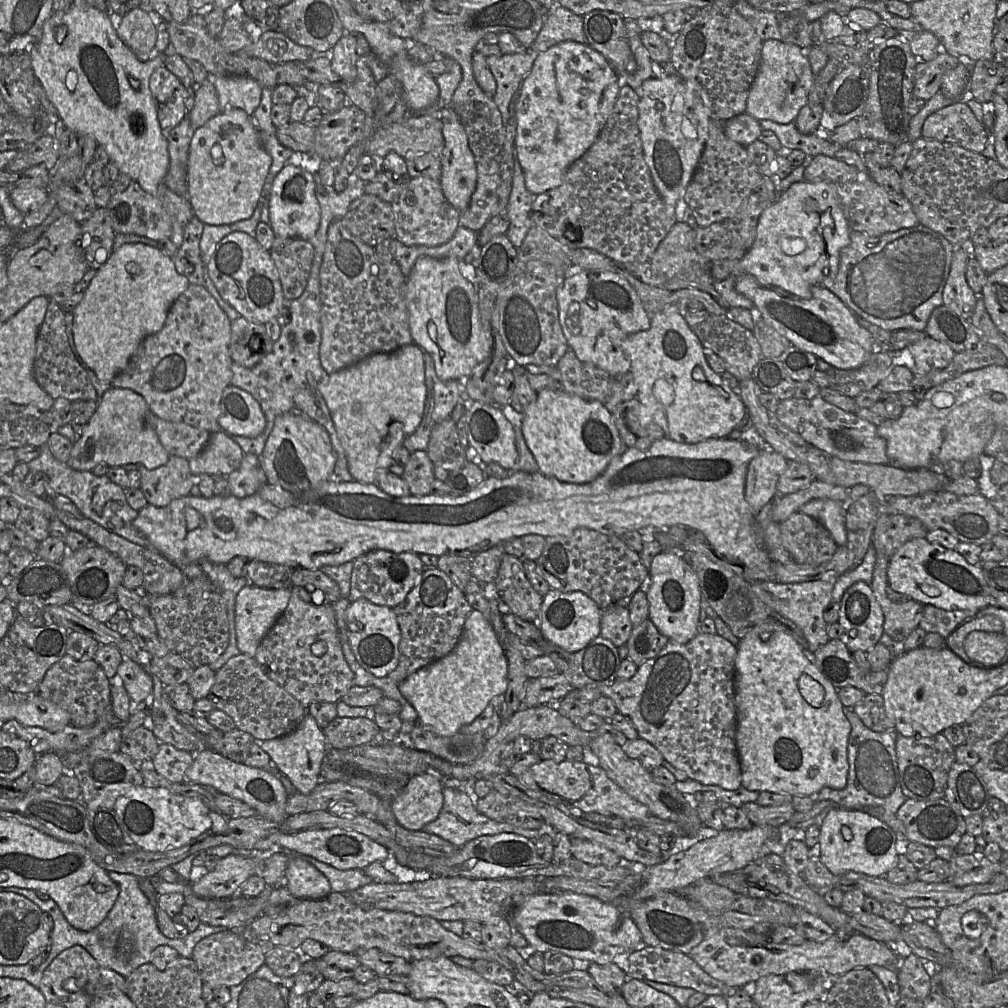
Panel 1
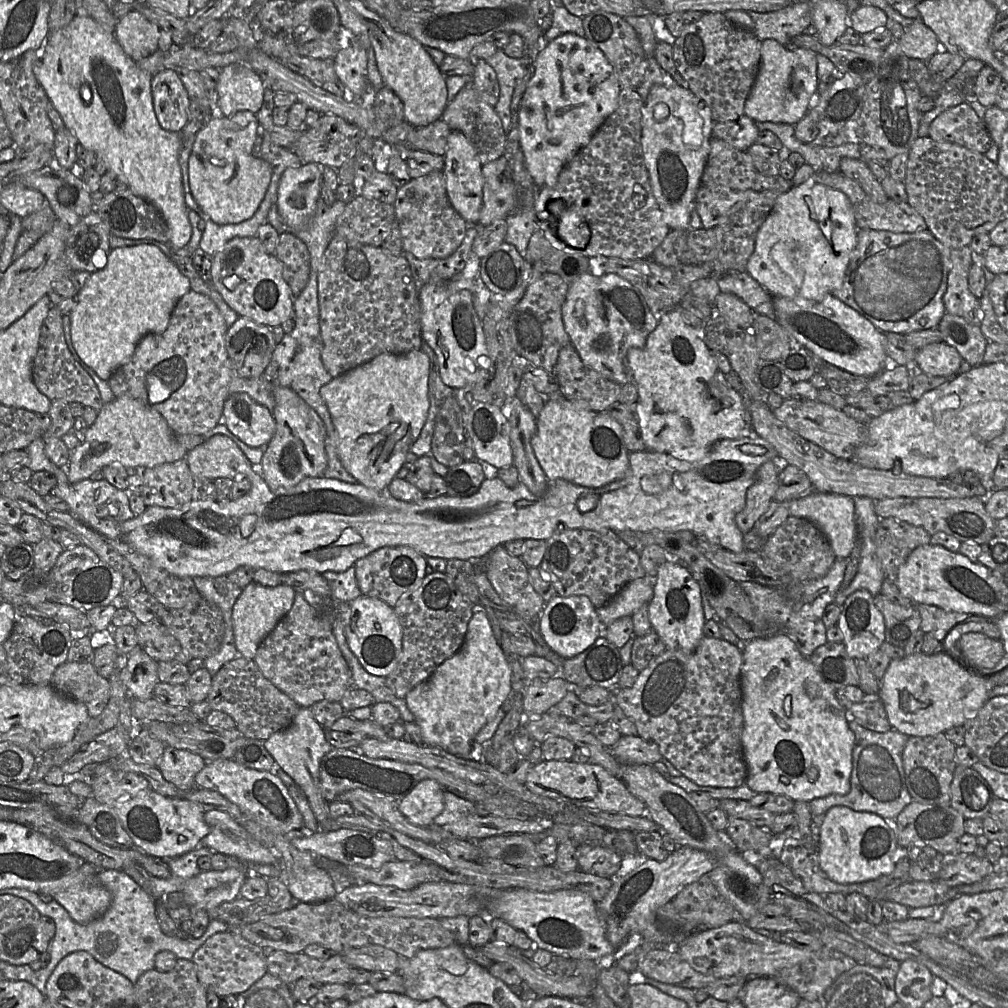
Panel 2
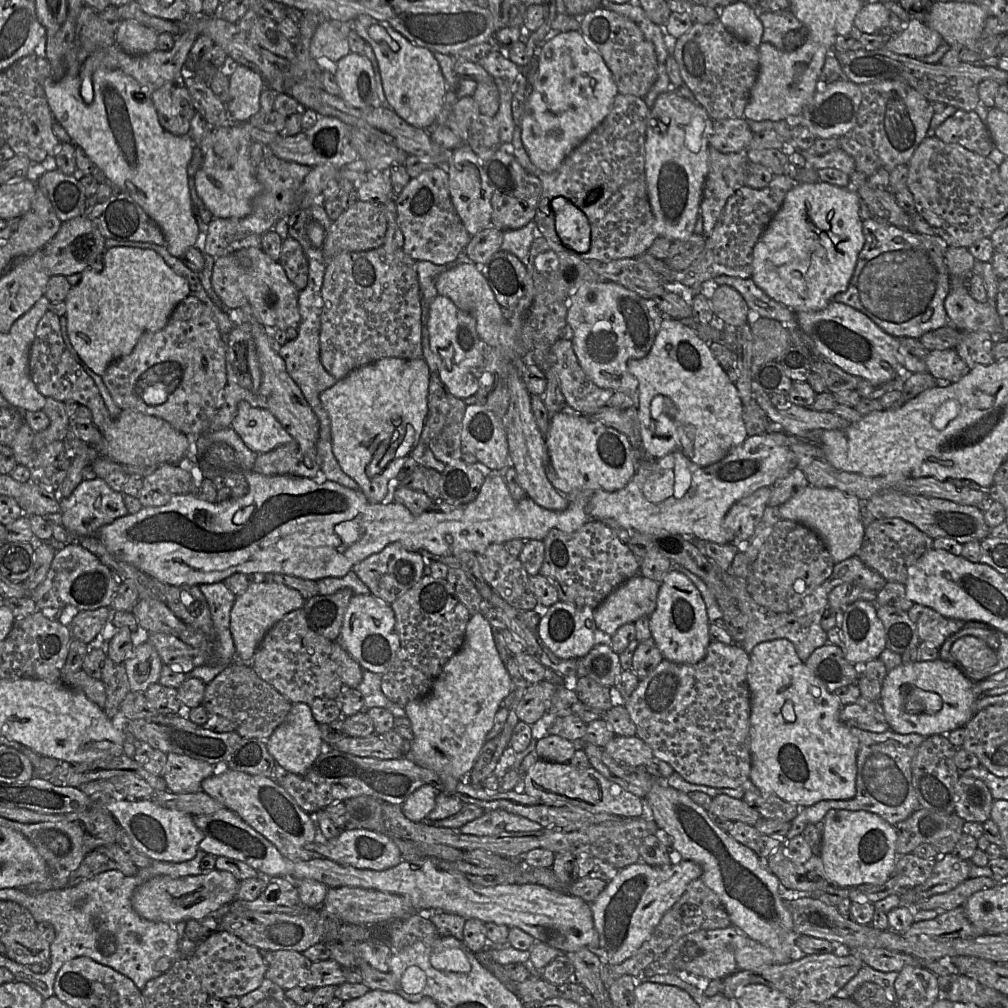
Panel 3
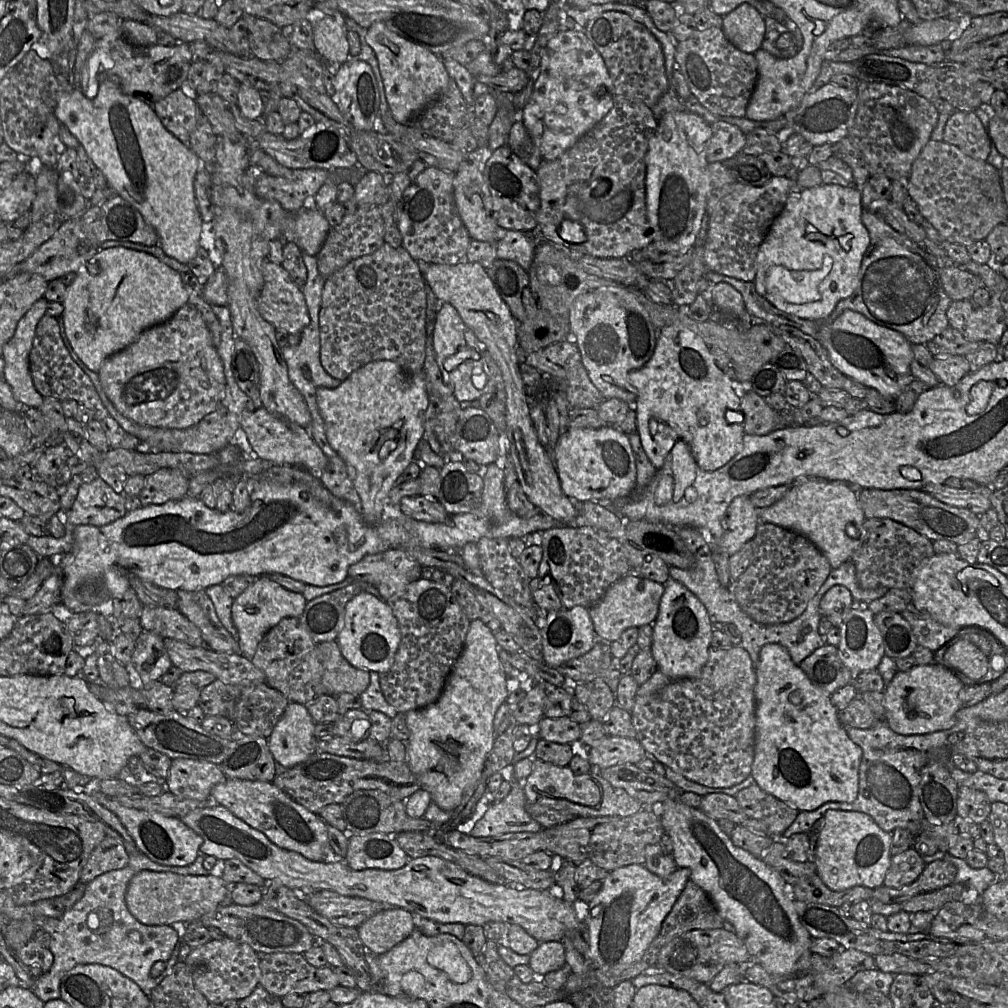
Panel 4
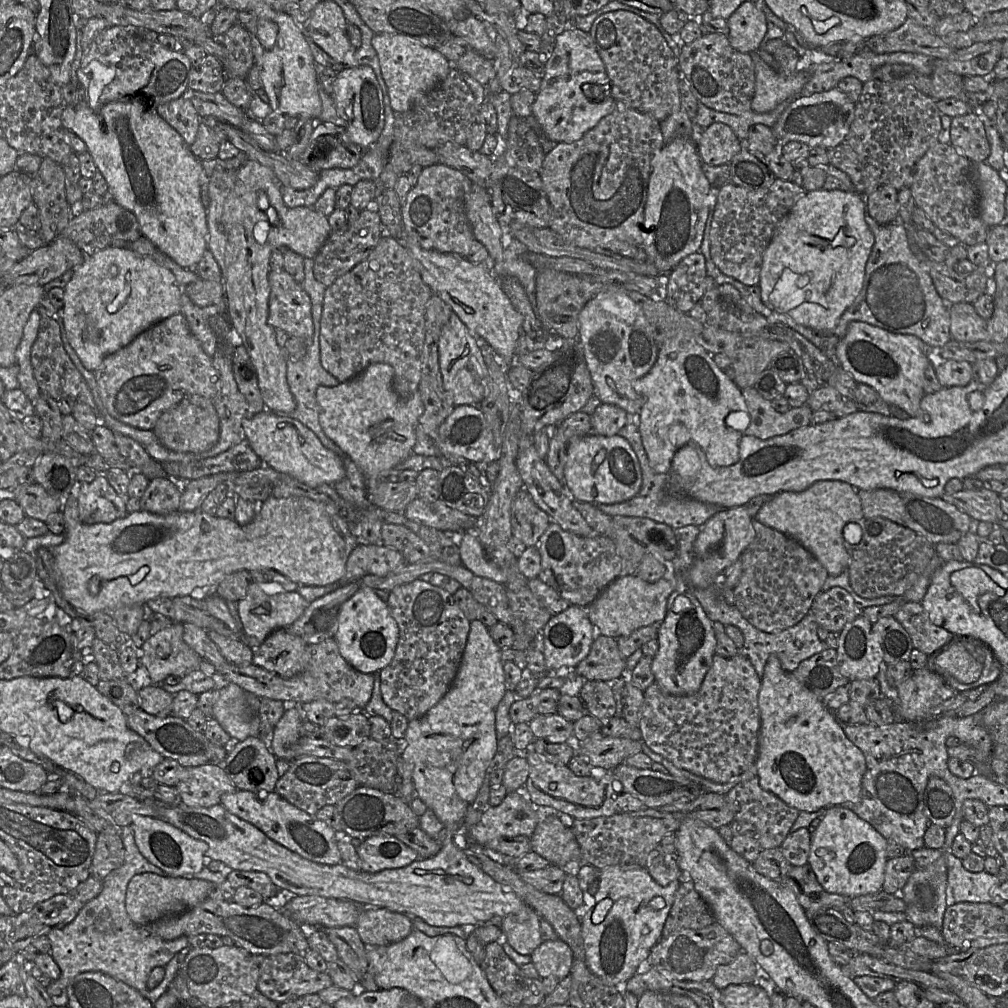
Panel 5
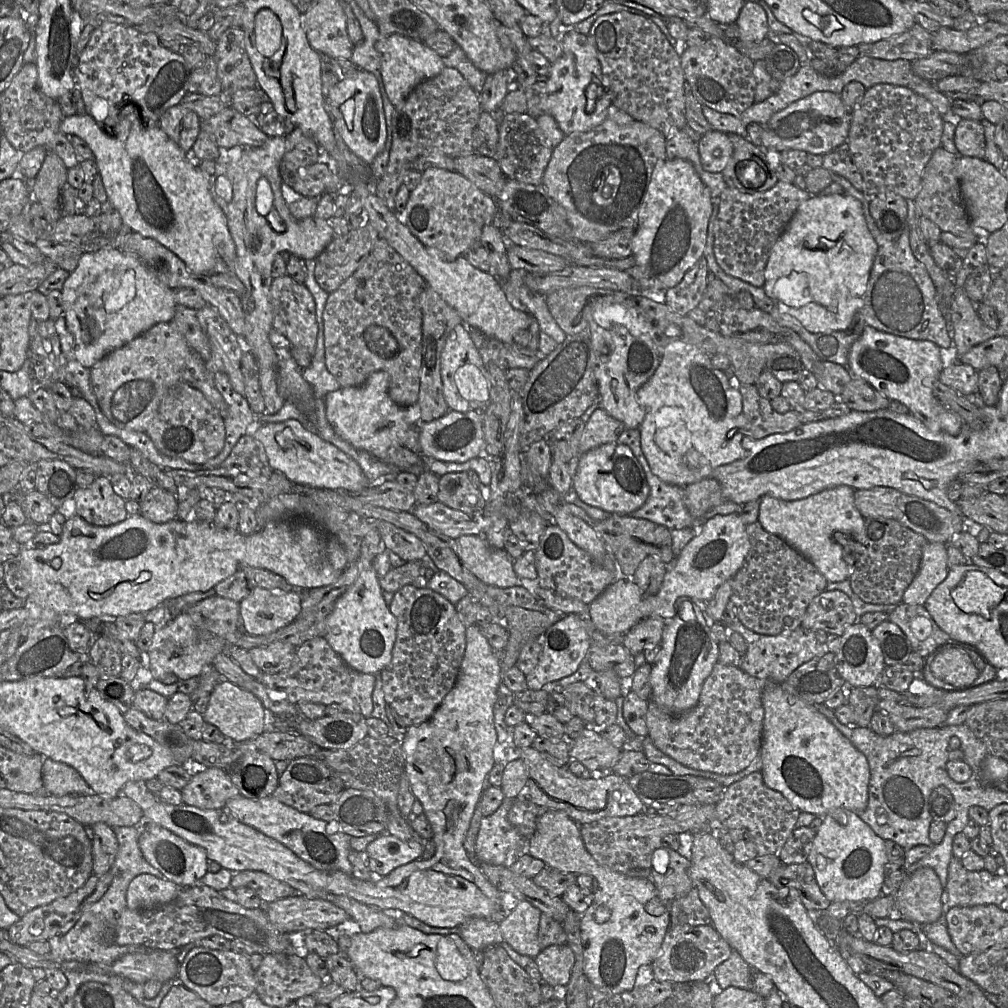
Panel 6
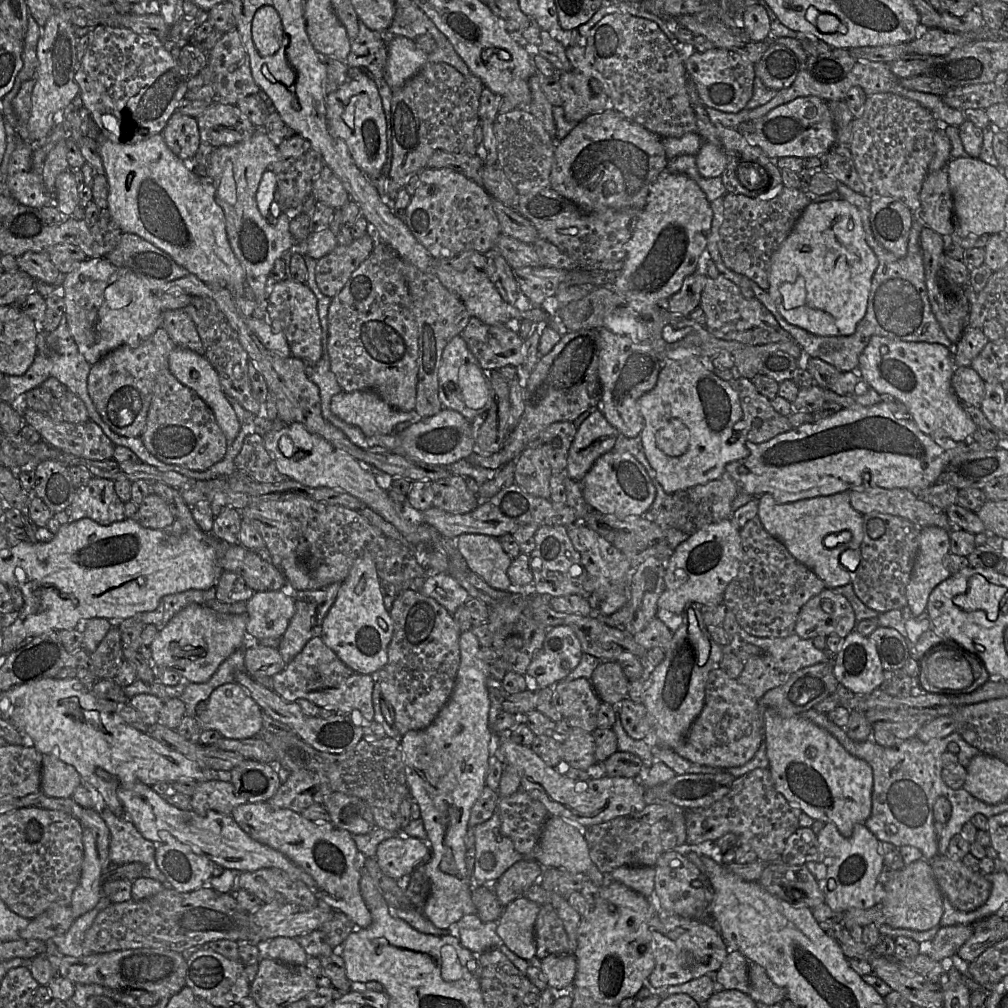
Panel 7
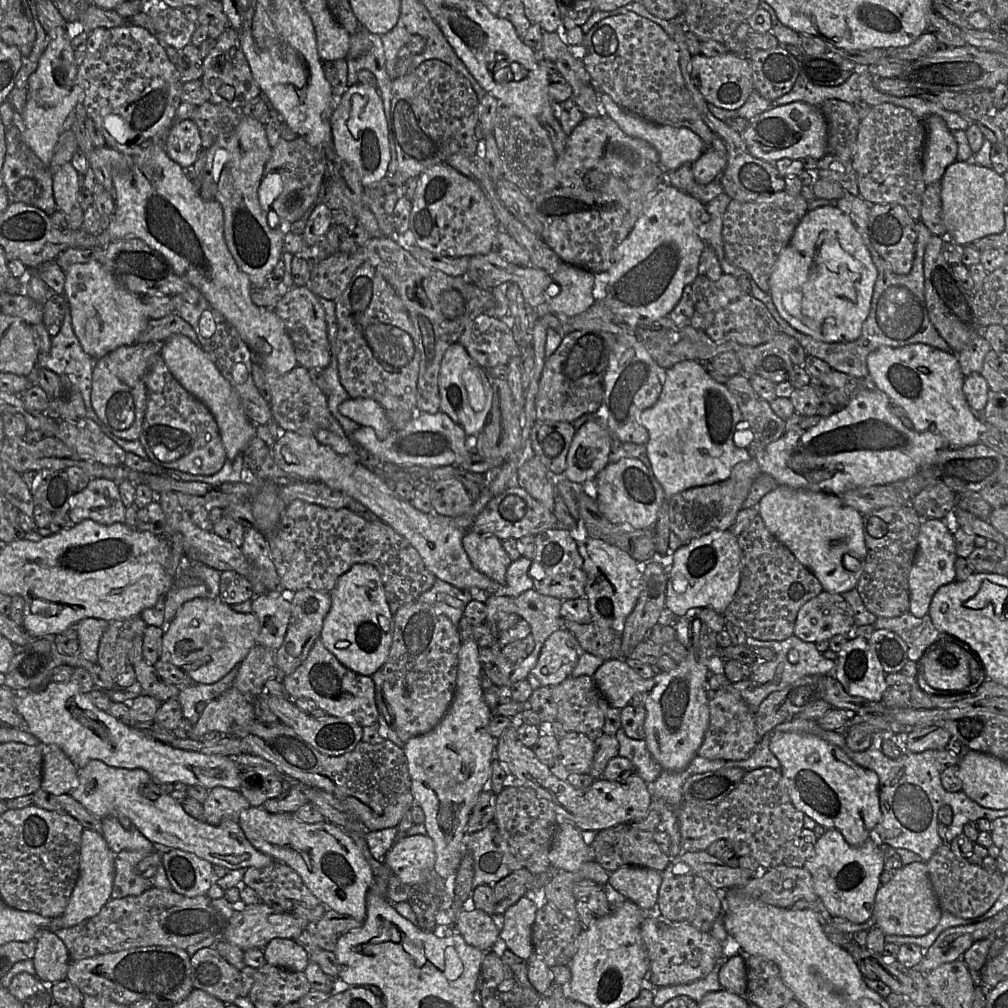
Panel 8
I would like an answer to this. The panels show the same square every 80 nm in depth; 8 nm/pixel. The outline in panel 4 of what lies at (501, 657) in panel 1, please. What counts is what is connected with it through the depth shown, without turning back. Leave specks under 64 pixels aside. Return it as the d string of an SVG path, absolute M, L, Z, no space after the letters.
M481 619L470 622L463 651L447 678L439 698L432 704L405 713L410 735L407 744L407 765L421 789L429 792L432 801L442 810L453 811L462 801L465 790L480 778L494 745L494 717L509 695L509 677L498 655L494 632Z

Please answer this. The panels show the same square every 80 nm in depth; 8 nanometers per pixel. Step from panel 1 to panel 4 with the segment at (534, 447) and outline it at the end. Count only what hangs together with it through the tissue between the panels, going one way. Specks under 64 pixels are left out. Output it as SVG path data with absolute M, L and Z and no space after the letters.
M614 426L568 428L552 451L552 460L563 492L575 502L612 503L634 493L635 455L629 436Z

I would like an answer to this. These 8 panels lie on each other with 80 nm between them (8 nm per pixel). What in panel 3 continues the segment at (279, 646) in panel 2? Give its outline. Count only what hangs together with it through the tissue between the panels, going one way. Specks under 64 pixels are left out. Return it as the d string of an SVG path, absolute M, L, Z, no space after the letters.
M298 608L287 613L263 637L257 647L251 666L255 672L291 703L310 705L316 698L336 699L346 688L343 684L336 663L331 658L333 641L313 631L306 620L304 608Z

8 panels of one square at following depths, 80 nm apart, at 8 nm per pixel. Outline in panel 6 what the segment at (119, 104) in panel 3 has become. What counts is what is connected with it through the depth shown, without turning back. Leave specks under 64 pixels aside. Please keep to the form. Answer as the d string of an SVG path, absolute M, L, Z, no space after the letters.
M134 103L120 105L118 120L112 132L105 131L105 128L100 127L87 113L63 117L60 129L66 136L78 136L90 147L107 198L132 231L158 241L181 259L186 268L193 273L209 275L219 258L226 262L227 267L233 272L236 248L226 216L211 196L211 176L203 173L190 155L171 140L159 125L145 127L139 109Z

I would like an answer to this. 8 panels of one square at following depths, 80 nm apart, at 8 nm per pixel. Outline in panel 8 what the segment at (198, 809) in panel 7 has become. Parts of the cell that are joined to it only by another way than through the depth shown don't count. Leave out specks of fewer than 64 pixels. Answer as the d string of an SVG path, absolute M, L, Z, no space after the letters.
M225 787L210 789L202 806L204 820L214 826L225 821L238 823L241 811L251 807L238 790Z

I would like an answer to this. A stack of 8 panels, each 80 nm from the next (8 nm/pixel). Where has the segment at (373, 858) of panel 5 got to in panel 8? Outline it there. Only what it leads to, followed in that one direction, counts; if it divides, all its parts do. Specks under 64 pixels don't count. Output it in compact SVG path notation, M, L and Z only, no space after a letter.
M412 835L394 842L383 863L408 885L430 880L435 874L434 843L428 835Z

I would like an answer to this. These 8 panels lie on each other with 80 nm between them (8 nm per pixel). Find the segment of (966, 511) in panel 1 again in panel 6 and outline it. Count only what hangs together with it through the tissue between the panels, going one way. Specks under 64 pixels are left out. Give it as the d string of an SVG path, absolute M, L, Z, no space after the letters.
M877 486L866 490L855 490L854 504L864 518L879 516L892 518L923 535L927 542L949 544L967 525L970 527L970 522L967 522L963 515L955 515L933 501L905 494L890 487Z

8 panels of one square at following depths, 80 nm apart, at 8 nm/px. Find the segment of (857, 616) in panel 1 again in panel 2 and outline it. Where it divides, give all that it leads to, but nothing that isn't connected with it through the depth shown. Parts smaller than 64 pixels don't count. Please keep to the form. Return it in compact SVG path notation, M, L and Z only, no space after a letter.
M861 589L849 595L841 607L837 623L843 634L842 643L854 660L866 659L885 641L882 613L869 591Z

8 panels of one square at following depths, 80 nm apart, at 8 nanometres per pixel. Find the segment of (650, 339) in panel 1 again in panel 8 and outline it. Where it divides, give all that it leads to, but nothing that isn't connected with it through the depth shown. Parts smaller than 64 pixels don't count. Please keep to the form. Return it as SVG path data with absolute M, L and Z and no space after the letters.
M684 360L666 369L659 399L641 413L641 423L649 433L646 449L652 473L668 500L682 491L722 482L729 478L736 464L752 458L746 448L736 446L733 441L736 425L742 420L735 397L724 384L710 377L703 363Z

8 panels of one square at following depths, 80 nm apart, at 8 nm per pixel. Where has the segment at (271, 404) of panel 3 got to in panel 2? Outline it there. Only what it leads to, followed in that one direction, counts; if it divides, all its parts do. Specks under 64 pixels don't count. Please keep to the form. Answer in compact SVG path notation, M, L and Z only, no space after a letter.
M275 386L273 395L276 430L263 454L259 465L260 473L273 489L293 487L307 477L321 477L328 463L325 450L326 427L323 420L291 388Z

